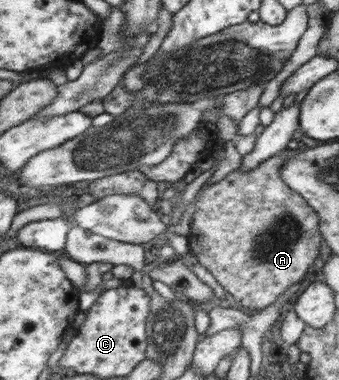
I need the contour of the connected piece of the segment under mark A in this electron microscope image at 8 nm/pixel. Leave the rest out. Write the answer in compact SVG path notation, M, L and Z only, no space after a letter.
M279 154L260 162L254 170L229 172L222 180L204 183L194 201L193 222L190 222L187 236L189 253L240 306L251 310L259 311L268 306L290 284L299 282L320 248L320 218L316 218L305 197L294 192L281 179L283 163L284 155Z

